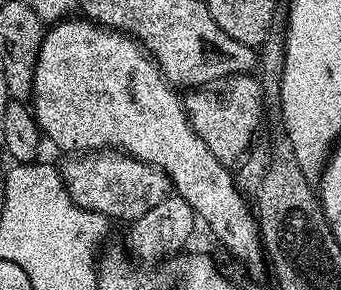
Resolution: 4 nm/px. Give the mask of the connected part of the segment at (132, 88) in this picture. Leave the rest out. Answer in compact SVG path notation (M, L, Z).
M71 16L63 21L53 23L45 31L42 39L42 47L38 53L36 60L36 72L34 73L34 92L32 95L32 113L41 133L51 138L56 145L62 150L74 150L70 152L97 152L107 148L121 150L123 154L130 154L133 158L138 158L141 162L147 162L149 166L154 166L166 175L169 180L173 193L179 198L183 198L186 203L194 209L195 215L199 219L202 218L210 225L212 233L218 237L220 245L224 246L228 253L239 258L252 273L258 274L264 270L264 251L262 249L262 239L258 237L258 220L255 211L246 203L244 195L238 191L238 186L234 183L234 178L230 175L231 167L225 162L216 160L216 156L212 156L212 152L208 152L208 144L204 144L204 140L200 140L200 136L196 136L196 132L192 128L190 118L186 115L183 99L178 98L179 91L171 86L162 75L162 69L154 63L153 58L134 38L128 37L127 34L121 34L119 30L107 30L105 26L100 26L96 22L91 22L82 16Z

